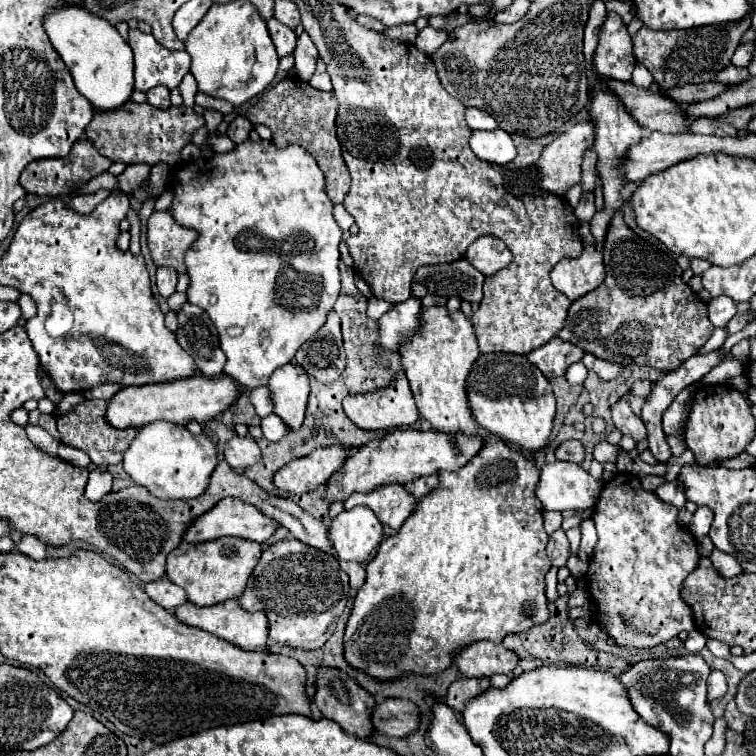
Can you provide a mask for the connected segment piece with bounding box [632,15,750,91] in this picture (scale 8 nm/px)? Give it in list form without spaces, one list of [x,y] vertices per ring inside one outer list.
[[[750,15],[740,23],[730,23],[728,27],[698,27],[688,31],[656,31],[642,27],[634,37],[634,57],[642,63],[654,77],[660,91],[682,87],[688,83],[714,81],[716,75],[730,65],[730,57],[738,47],[740,37],[750,27]]]

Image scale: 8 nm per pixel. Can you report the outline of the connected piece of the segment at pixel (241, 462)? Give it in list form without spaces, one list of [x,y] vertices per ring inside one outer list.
[[[246,435],[246,437],[232,437],[226,443],[224,459],[228,461],[228,465],[232,469],[252,467],[252,465],[256,465],[260,461],[260,447],[258,447],[256,439],[252,439],[250,435]]]

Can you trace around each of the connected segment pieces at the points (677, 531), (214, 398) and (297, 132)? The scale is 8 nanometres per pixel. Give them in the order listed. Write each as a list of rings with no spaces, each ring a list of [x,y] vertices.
[[[618,473],[604,485],[592,519],[598,529],[598,543],[584,579],[594,603],[594,623],[618,647],[654,647],[674,639],[680,631],[692,631],[694,619],[690,607],[680,599],[680,583],[696,569],[700,555],[694,535],[678,525],[678,509],[658,499],[656,493],[642,489],[636,475]]]
[[[202,373],[184,377],[184,379],[174,379],[166,383],[152,383],[152,385],[132,385],[132,387],[122,387],[108,405],[106,417],[108,423],[116,429],[124,427],[144,427],[152,421],[172,421],[176,425],[186,425],[190,421],[206,423],[218,415],[222,415],[230,405],[236,403],[240,397],[240,385],[230,377],[230,375],[220,375],[220,377],[206,377]]]
[[[286,77],[272,89],[268,89],[264,95],[260,95],[260,99],[252,107],[248,107],[246,117],[254,125],[262,123],[262,125],[270,127],[272,141],[278,147],[286,147],[292,143],[304,147],[316,159],[318,167],[324,173],[326,193],[328,193],[330,201],[342,203],[350,189],[350,173],[342,159],[340,143],[336,137],[336,111],[338,111],[338,101],[336,101],[334,93],[318,91],[318,89],[310,87],[310,83],[306,83],[298,77],[292,77],[292,79]]]

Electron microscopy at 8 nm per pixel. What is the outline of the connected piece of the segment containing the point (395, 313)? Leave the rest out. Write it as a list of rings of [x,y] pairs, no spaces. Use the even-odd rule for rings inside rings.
[[[410,297],[380,317],[380,351],[398,351],[398,343],[416,331],[420,307],[420,299]]]

